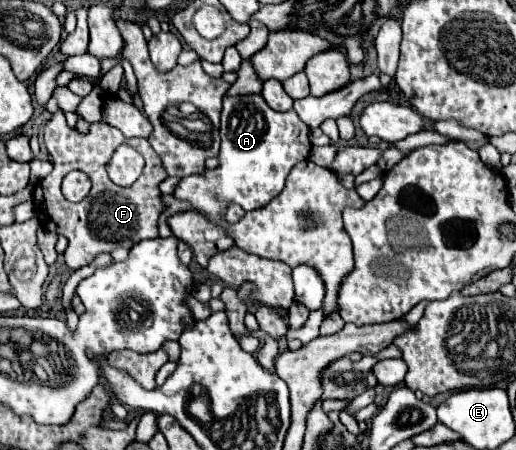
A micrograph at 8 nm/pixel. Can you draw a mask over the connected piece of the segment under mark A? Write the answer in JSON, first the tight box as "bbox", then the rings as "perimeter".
{"bbox":[174,94,310,224],"perimeter":[[[260,94],[226,96],[222,106],[220,126],[220,168],[206,170],[206,176],[188,176],[176,186],[174,196],[188,200],[208,220],[220,224],[226,204],[236,202],[244,210],[266,206],[284,188],[284,180],[294,164],[306,160],[310,154],[308,128],[298,120],[296,112],[272,110]]]}

